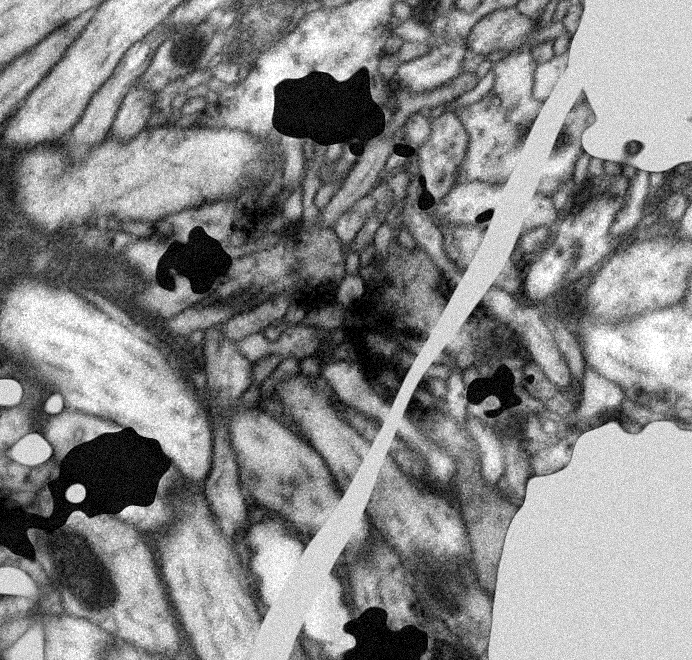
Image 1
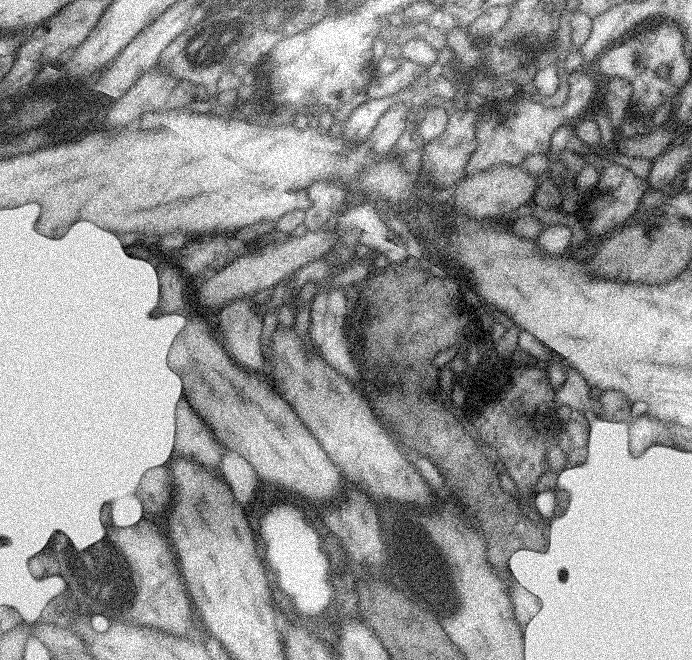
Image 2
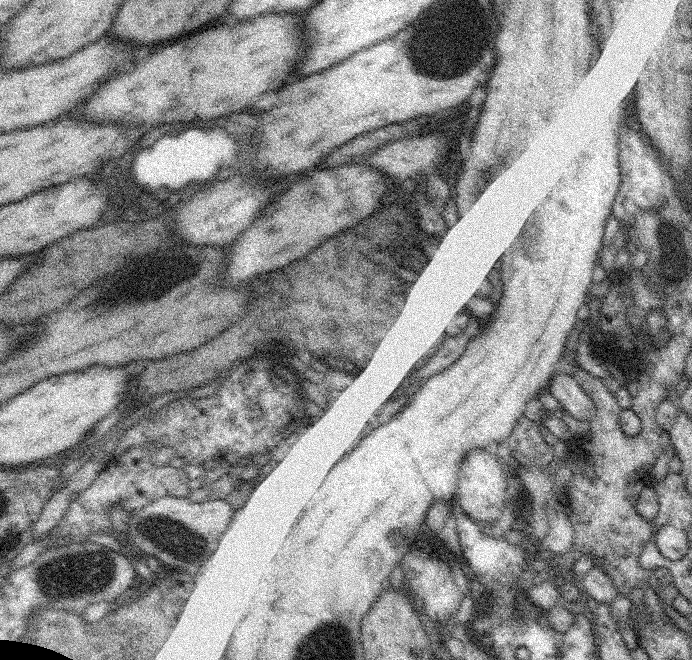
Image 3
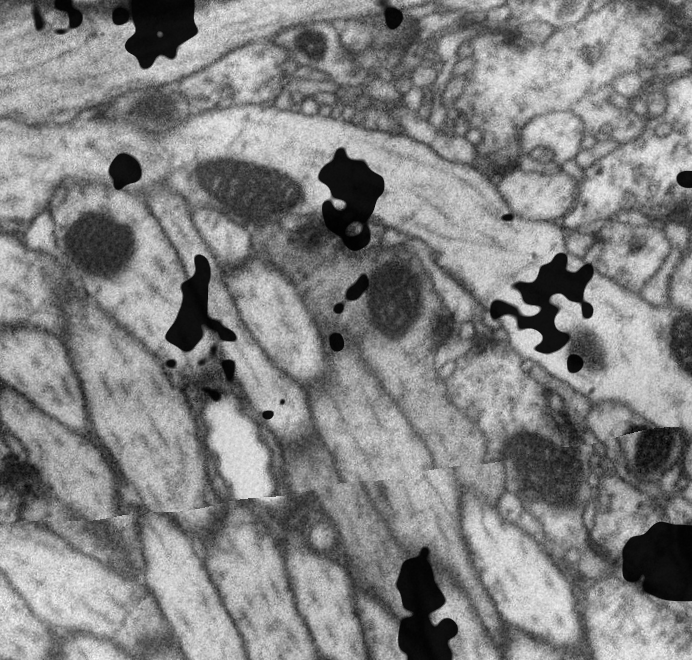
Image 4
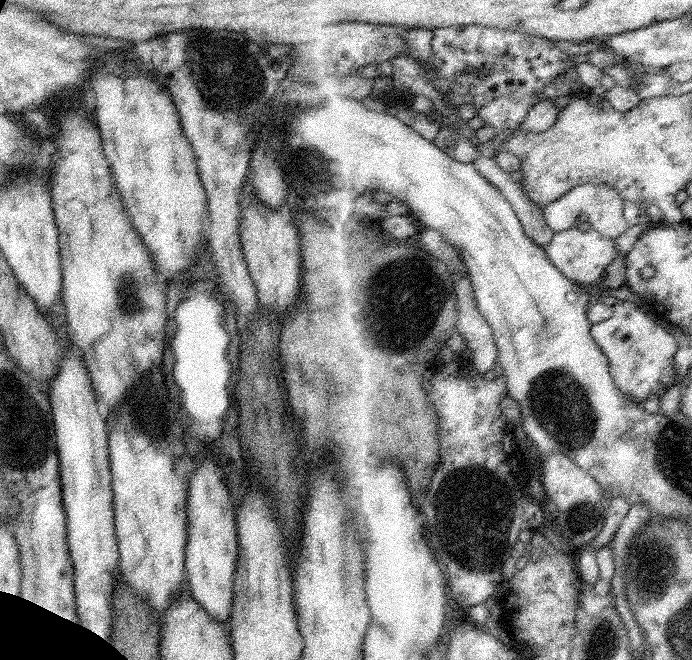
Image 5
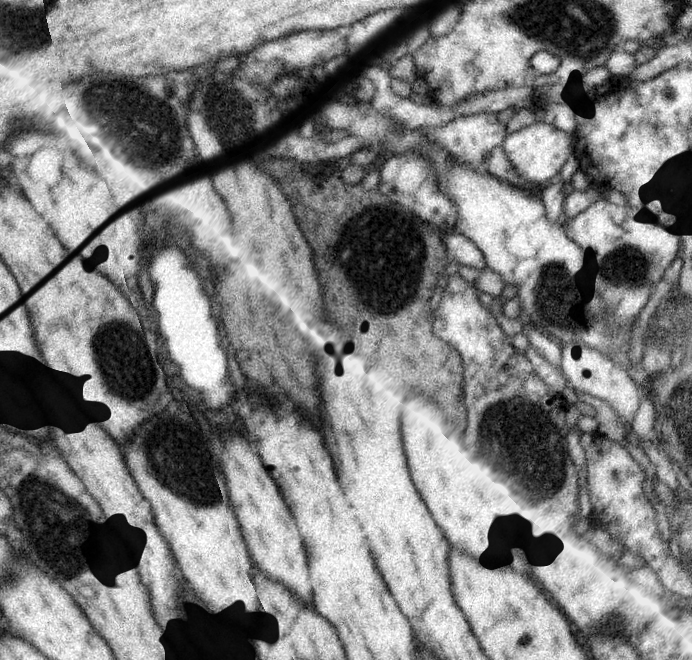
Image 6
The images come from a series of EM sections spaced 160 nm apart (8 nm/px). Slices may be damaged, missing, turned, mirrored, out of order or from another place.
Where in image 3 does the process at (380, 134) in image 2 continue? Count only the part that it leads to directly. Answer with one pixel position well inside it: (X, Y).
(575, 401)

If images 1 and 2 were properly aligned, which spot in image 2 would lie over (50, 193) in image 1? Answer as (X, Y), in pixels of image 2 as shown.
(68, 202)

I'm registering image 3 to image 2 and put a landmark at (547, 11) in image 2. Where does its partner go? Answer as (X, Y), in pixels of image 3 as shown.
(643, 557)

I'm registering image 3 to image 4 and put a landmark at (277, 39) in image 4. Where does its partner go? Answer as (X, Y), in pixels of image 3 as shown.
(672, 250)

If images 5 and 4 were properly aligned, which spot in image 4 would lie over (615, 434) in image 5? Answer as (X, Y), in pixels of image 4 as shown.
(642, 350)

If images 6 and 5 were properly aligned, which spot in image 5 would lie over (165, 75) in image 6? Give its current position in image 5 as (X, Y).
(264, 38)

